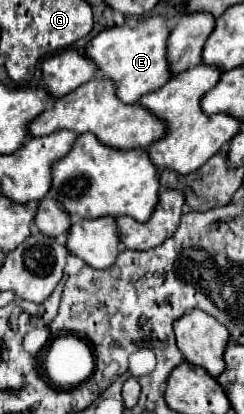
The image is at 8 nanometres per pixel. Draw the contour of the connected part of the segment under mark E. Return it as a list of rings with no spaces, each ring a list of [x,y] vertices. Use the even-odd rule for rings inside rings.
[[[166,16],[150,18],[130,18],[124,26],[114,26],[102,30],[86,46],[86,56],[92,58],[98,66],[98,74],[116,82],[116,94],[124,104],[134,104],[148,92],[158,90],[172,78],[170,62],[166,56],[170,28]]]

